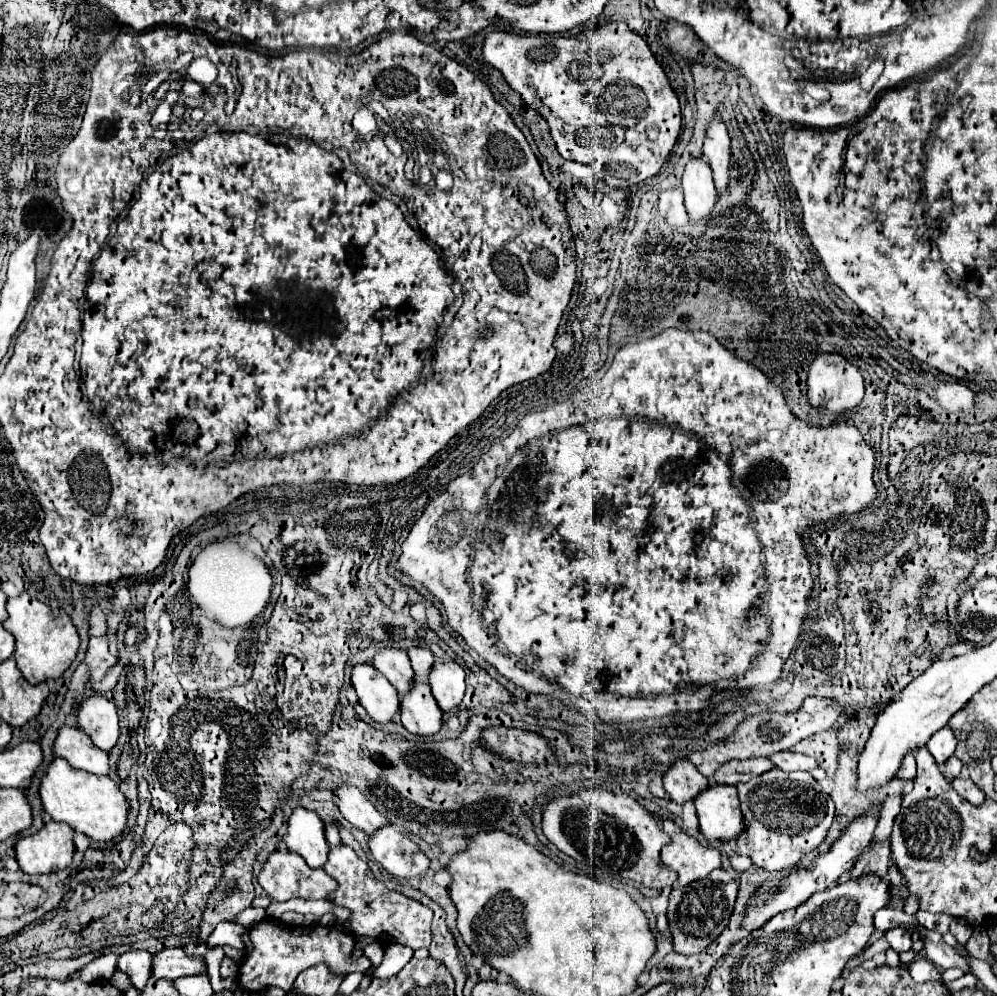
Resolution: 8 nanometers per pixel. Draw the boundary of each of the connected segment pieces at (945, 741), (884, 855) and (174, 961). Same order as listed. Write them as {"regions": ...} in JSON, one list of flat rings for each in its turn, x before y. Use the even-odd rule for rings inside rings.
{"regions":[[[946,725,946,727,942,727,940,731,936,731,932,737,930,737,930,741,928,741,928,749,930,749,930,753,932,753,932,757,936,759,936,763,938,765,944,765,946,763,946,759,954,753,954,749,956,749,956,735,954,735,954,731,952,731,952,727,950,725]],[[880,841,872,843,866,853,862,853,852,867,852,877,860,877,866,873,874,873,878,877,886,877,890,865,890,841]],[[180,947,162,949,152,955,152,977,156,979,178,979,184,975,198,975,206,973,206,965,202,957,186,955]]]}

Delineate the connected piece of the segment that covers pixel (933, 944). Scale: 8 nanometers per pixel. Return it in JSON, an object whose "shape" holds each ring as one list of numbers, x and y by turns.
{"shape":[[920,927,920,935,924,939,924,951,926,951,926,957,938,965,940,969,948,969,948,967,960,967,966,971,966,961,960,957,960,955,954,955,954,951,944,943,942,935,940,933,934,933,934,931,924,931]]}

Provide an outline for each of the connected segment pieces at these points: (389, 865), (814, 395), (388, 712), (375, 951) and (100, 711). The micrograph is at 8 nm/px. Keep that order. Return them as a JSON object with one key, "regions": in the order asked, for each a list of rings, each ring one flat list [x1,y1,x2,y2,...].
{"regions":[[[394,825,380,827,370,835,370,851,372,857,390,873,416,877,424,873,430,865,430,859,418,849,414,841,410,841,404,833,400,833]],[[836,353,818,355,808,367,808,399,810,405,820,411,830,411,834,415,842,415,848,409,854,409,864,397,864,381,860,371]],[[358,663,352,667,352,685,358,693,360,705,376,723,388,723,400,711,400,695,392,683,374,669,372,663]],[[372,943,372,945,368,945,368,947,364,949,364,955,370,959,370,969,368,969,368,971,374,971,374,969,380,965,380,961,382,961,384,951,382,951,382,947,380,947,378,943]],[[100,693,82,699,76,711,76,727,84,731,96,747,110,751,120,735,116,705]]]}

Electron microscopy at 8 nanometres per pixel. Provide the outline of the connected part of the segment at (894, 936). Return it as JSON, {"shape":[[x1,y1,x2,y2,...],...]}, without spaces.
{"shape":[[900,927,890,929,890,931,888,931,884,937,888,939,890,947,892,947,894,951,898,951,898,953,908,951,908,949,912,947,912,937,910,937,910,933,908,933,906,929,900,929]]}

